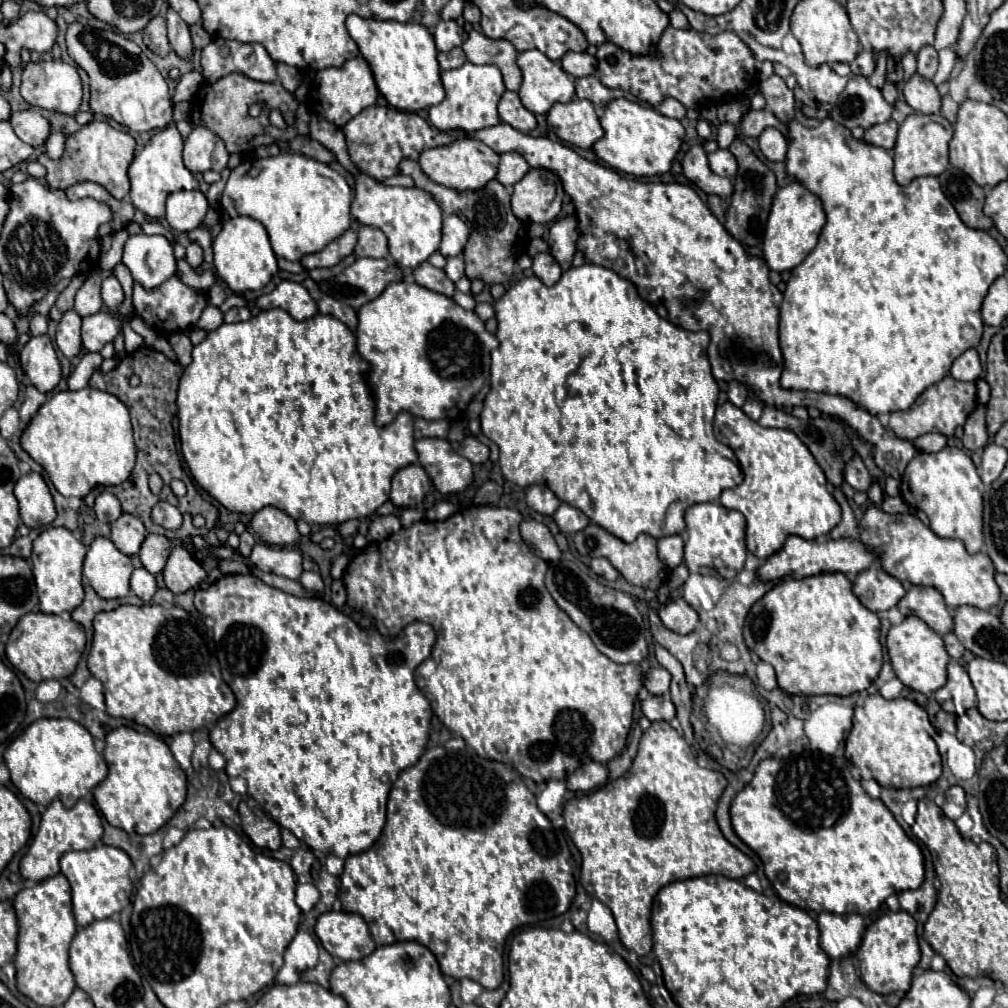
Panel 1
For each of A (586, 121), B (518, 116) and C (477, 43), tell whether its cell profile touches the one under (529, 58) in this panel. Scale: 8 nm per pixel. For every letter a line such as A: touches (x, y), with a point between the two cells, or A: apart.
A: touches (559, 101)
B: touches (523, 104)
C: touches (520, 71)

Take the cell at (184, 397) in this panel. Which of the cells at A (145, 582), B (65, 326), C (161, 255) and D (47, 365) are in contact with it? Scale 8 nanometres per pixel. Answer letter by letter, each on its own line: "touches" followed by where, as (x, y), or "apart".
A: apart
B: apart
C: apart
D: apart

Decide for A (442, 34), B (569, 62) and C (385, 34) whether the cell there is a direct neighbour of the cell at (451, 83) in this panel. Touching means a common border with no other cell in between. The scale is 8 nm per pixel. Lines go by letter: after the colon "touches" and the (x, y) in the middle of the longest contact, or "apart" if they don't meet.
A: apart
B: apart
C: touches (443, 89)

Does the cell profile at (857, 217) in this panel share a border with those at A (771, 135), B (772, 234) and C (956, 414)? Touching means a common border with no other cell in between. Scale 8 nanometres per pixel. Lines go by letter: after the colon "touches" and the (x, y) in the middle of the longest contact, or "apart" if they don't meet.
A: touches (786, 147)
B: touches (823, 211)
C: touches (919, 395)

